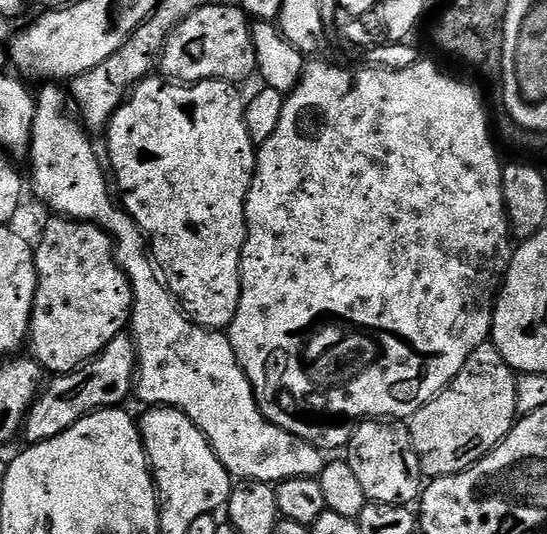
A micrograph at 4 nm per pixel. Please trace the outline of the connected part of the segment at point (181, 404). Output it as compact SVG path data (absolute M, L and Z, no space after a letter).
M46 83L43 86L42 90L37 90L34 98L36 113L32 119L32 139L28 154L30 169L34 172L34 193L51 209L49 211L51 214L68 217L72 221L89 221L91 225L103 229L113 242L114 258L126 278L130 280L134 296L128 329L138 352L136 397L139 397L146 407L170 405L174 409L184 411L184 415L188 415L188 419L192 419L192 423L196 423L196 427L204 431L212 451L216 451L220 463L224 463L231 478L277 483L297 477L317 477L322 472L324 464L324 456L322 457L321 451L318 450L321 448L317 444L293 437L280 426L273 425L256 403L252 383L248 383L248 375L244 375L236 359L236 351L232 351L229 336L222 331L203 329L201 325L194 324L183 312L178 302L174 300L173 293L166 288L153 260L148 256L146 234L123 212L112 189L110 194L110 189L106 186L108 173L104 168L103 158L101 161L94 154L94 145L90 142L91 134L85 124L72 112L72 102L67 90L58 83Z

